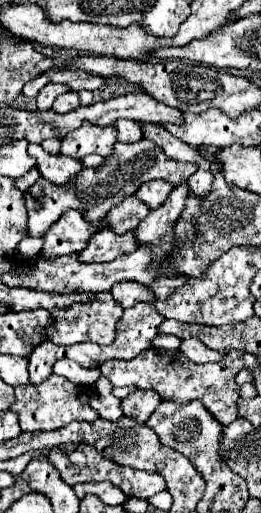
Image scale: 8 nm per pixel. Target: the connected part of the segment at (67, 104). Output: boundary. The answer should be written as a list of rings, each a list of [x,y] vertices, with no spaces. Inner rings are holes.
[[[68,91],[68,93],[64,93],[64,95],[60,95],[56,101],[54,101],[54,111],[56,113],[70,113],[70,111],[74,111],[74,109],[78,109],[78,105],[80,105],[80,99],[78,99],[78,95],[76,93],[72,93],[72,91]]]

